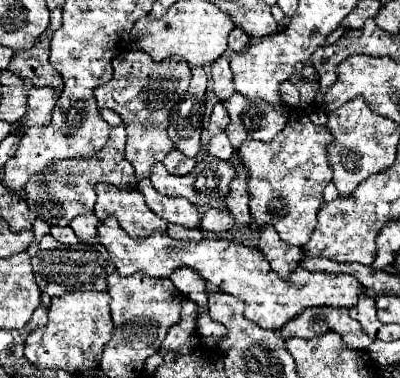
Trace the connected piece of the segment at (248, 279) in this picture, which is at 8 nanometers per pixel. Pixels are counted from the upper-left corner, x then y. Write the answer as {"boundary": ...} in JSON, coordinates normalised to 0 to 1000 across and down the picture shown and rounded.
{"boundary":[[[268,574],[243,601],[243,622],[253,643],[273,664],[293,722],[318,733],[328,722],[368,722],[378,733],[428,733],[433,717],[453,706],[478,706],[513,743],[533,749],[553,770],[588,780],[613,796],[613,839],[638,849],[658,870],[703,870],[703,860],[738,833],[748,833],[763,812],[838,812],[838,817],[878,817],[893,807],[893,791],[913,765],[883,728],[818,728],[818,722],[778,722],[763,712],[738,712],[723,738],[703,738],[678,701],[663,690],[663,675],[643,653],[618,653],[568,632],[503,632],[493,638],[453,638],[428,632],[418,616],[383,616],[378,627],[333,632],[323,627],[288,574]]]}

